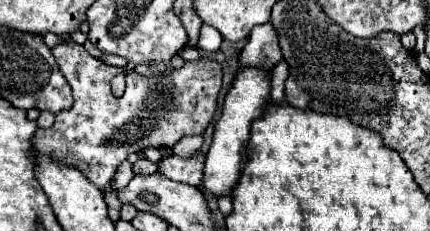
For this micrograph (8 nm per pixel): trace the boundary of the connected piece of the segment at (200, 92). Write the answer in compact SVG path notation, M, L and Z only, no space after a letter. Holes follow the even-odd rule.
M72 39L52 49L52 53L72 87L74 107L60 111L50 129L38 129L34 135L36 151L52 161L78 167L98 189L104 189L104 185L112 181L116 167L130 153L146 147L172 147L186 135L200 135L216 111L222 83L222 69L216 61L200 59L196 63L184 63L166 79L156 81L154 77L144 77L140 73L126 73L124 67L106 65ZM118 73L126 75L122 97L114 97L110 87L110 79Z

